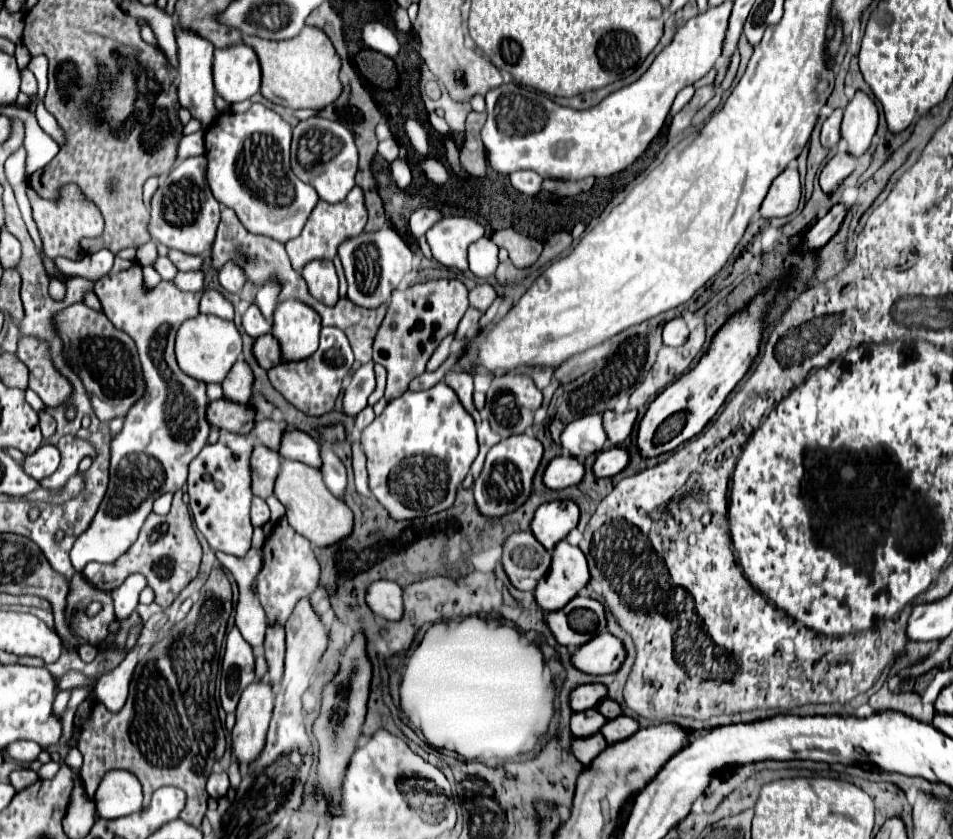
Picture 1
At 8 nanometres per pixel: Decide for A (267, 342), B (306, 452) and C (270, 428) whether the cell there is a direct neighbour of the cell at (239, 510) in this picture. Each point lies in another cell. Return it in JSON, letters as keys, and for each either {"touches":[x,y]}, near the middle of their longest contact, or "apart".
{"A":"apart","B":"apart","C":{"touches":[255,437]}}

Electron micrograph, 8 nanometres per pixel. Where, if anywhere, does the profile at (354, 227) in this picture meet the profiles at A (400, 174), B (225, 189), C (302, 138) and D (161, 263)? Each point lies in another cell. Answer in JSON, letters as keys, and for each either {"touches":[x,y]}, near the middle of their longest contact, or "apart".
{"A":"apart","B":{"touches":[304,224]},"C":{"touches":[337,202]},"D":"apart"}

